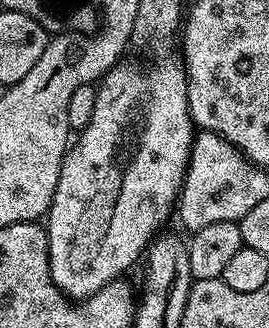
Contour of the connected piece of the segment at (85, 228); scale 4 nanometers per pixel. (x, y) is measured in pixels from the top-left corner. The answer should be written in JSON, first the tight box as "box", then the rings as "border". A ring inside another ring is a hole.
{"box":[44,62,196,302],"border":[[[170,62],[159,63],[162,64],[159,68],[150,68],[147,72],[141,72],[138,68],[122,68],[123,66],[111,68],[97,85],[98,97],[96,98],[96,108],[92,110],[92,122],[88,122],[88,126],[83,132],[77,133],[76,143],[66,149],[60,178],[56,182],[56,194],[50,203],[50,211],[44,217],[44,227],[48,238],[52,282],[63,294],[75,302],[87,300],[92,294],[96,294],[96,290],[108,286],[108,282],[125,277],[126,271],[133,266],[137,258],[139,261],[139,258],[145,253],[150,241],[159,235],[160,229],[163,227],[161,224],[170,216],[170,203],[173,205],[179,199],[186,168],[189,166],[190,149],[195,139],[196,125],[190,116],[185,71],[177,63],[175,63],[176,65],[166,63]],[[130,139],[134,139],[134,148],[126,148],[130,144]]]}

